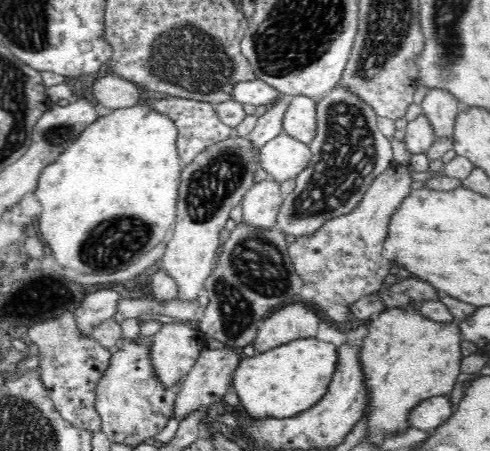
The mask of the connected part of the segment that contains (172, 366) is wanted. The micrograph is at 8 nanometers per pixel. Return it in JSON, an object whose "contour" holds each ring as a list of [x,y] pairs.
{"contour":[[[185,324],[163,325],[154,337],[150,359],[164,386],[182,383],[206,347],[205,335]]]}

